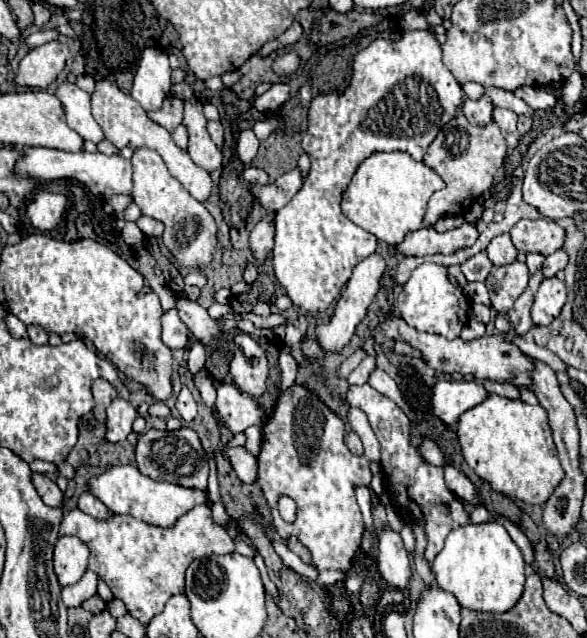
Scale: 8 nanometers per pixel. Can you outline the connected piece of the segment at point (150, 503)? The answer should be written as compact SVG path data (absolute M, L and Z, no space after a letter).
M118 465L112 469L106 469L100 477L90 481L90 491L116 515L132 515L134 519L140 519L148 525L156 527L172 527L180 515L188 513L192 507L208 503L208 491L180 487L166 481L154 481L148 479L138 471L134 465Z

